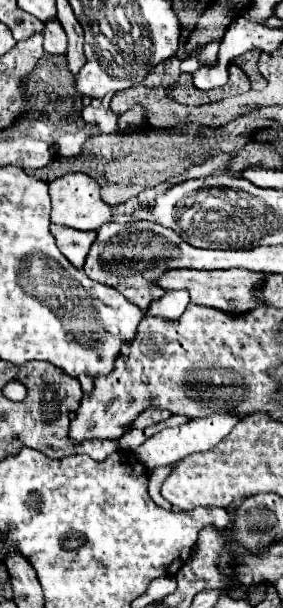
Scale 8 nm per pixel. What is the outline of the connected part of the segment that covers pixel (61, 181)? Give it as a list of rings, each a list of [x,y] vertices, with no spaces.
[[[66,174],[50,182],[50,196],[52,196],[52,222],[70,226],[76,230],[98,230],[104,222],[112,218],[110,206],[100,198],[100,186],[94,178],[86,174]]]

